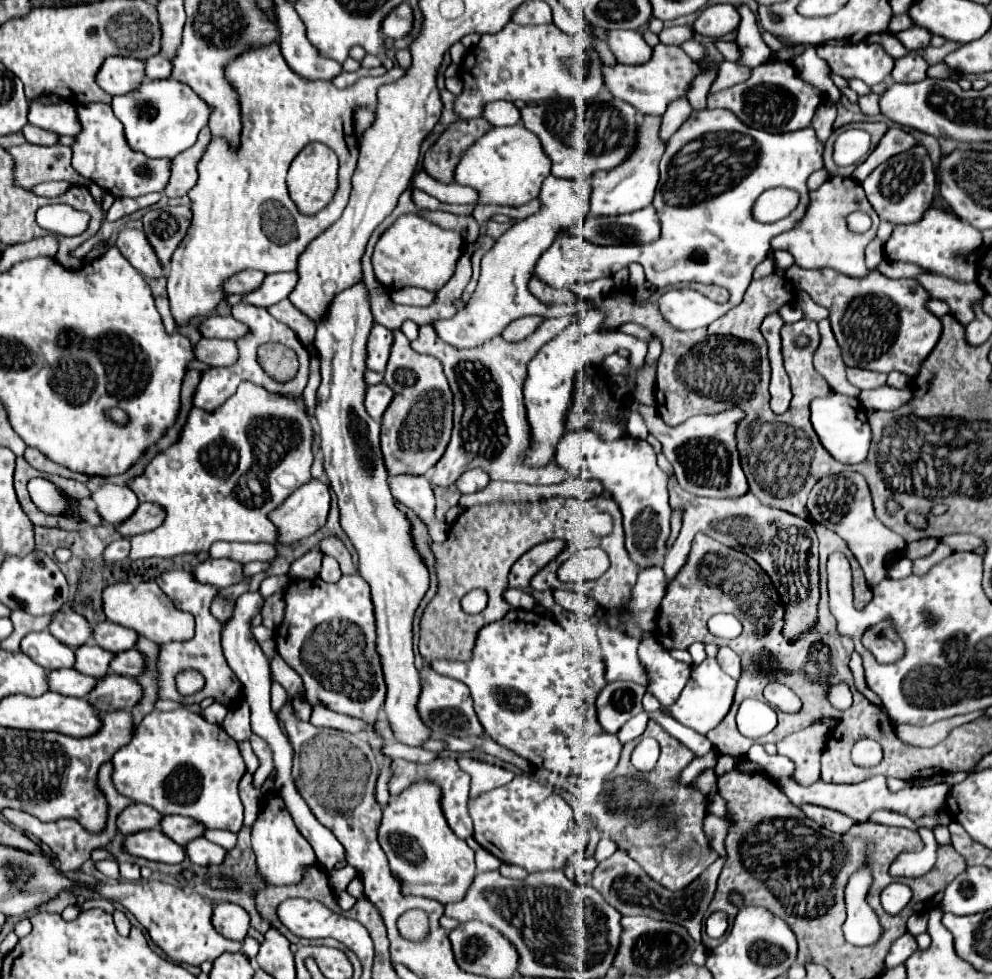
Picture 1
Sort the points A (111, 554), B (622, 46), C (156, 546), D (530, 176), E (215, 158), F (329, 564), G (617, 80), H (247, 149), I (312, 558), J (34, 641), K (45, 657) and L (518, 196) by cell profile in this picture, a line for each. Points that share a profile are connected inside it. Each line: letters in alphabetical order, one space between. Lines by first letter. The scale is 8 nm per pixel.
A
B
C
D L
E H
F
G
I
J K

